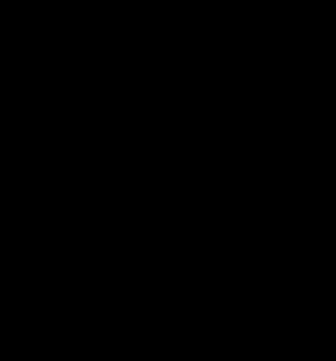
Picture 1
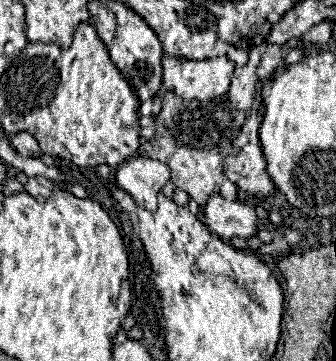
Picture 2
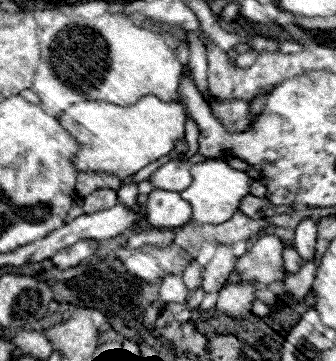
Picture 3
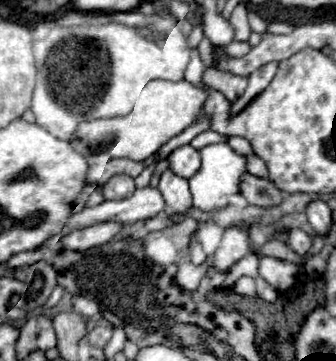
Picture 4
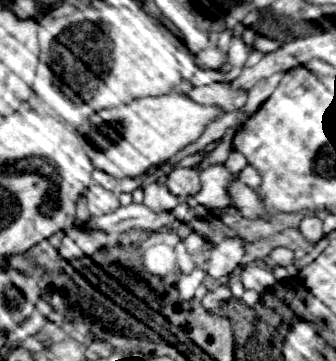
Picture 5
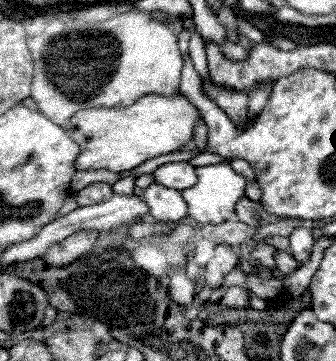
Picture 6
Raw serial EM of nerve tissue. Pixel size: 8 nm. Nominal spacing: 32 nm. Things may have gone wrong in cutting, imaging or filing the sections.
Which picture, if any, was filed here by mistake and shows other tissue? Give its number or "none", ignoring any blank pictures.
2

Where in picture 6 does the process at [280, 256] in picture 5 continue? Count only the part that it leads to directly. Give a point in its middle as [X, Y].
[287, 263]

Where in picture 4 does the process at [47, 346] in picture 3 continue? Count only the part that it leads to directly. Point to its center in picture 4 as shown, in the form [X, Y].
[39, 333]

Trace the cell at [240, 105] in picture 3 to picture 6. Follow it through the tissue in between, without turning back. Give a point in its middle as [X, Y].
[236, 107]

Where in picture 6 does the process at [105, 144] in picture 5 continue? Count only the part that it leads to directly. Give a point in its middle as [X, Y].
[115, 141]

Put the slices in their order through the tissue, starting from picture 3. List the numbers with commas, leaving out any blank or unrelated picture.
3, 6, 4, 5

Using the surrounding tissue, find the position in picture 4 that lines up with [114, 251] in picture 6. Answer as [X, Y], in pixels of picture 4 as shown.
[127, 245]

